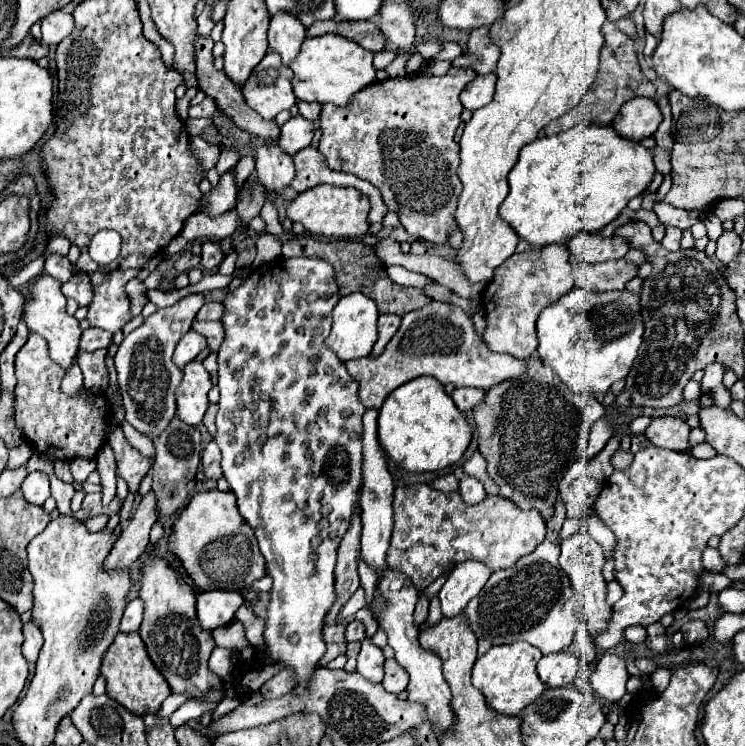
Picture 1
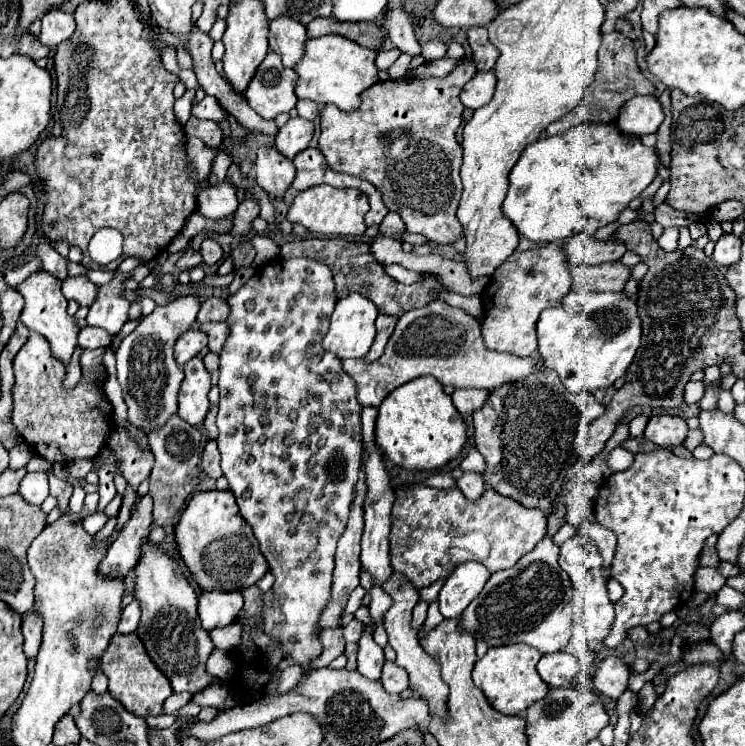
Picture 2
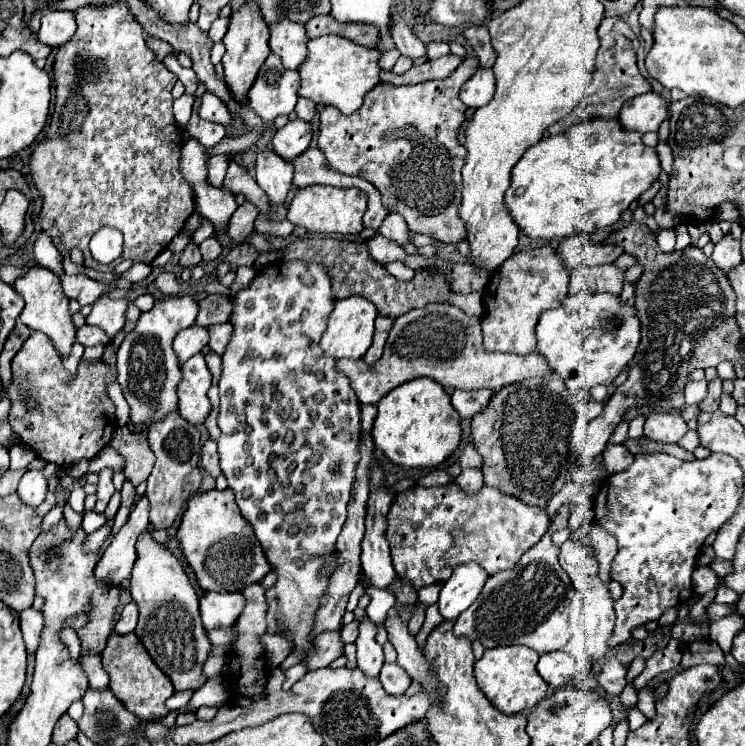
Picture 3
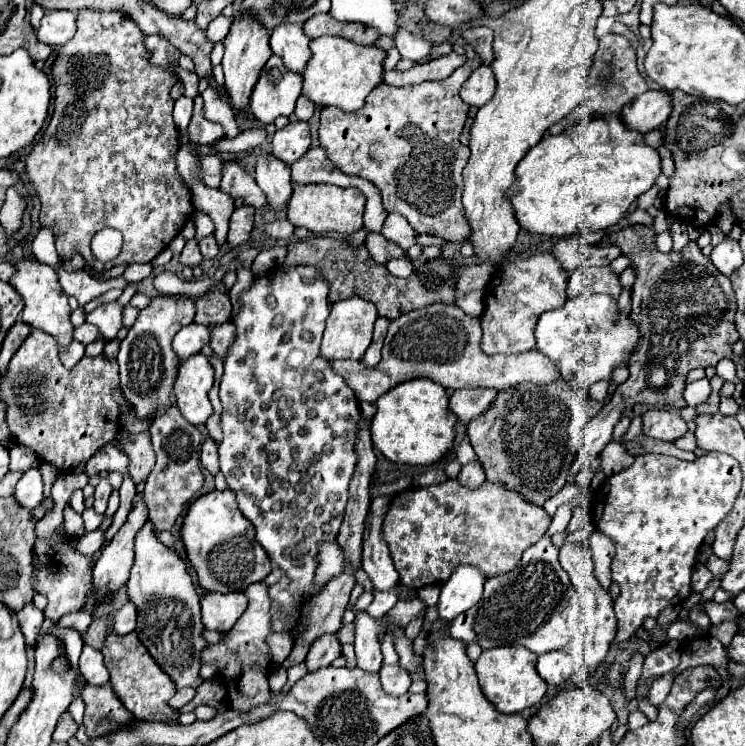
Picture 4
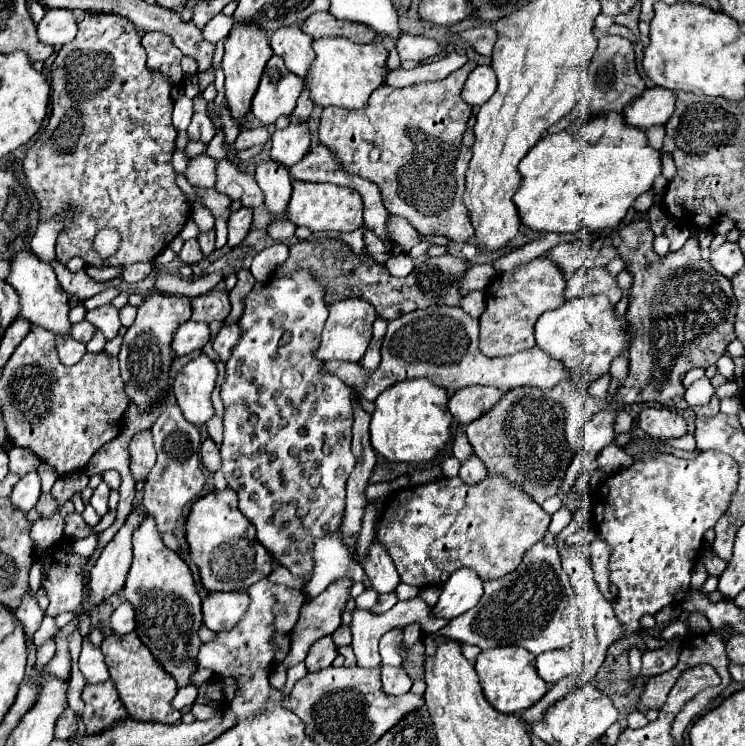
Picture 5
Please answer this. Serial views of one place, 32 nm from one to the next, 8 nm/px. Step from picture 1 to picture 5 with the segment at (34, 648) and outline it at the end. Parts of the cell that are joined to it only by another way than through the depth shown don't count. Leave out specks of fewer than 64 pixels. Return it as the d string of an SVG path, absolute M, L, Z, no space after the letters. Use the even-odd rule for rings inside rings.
M30 590L22 596L22 604L20 604L20 608L16 610L14 616L22 622L24 632L32 638L32 634L36 632L36 628L40 626L40 622L44 618L44 612L40 610L40 606L36 602L36 596Z

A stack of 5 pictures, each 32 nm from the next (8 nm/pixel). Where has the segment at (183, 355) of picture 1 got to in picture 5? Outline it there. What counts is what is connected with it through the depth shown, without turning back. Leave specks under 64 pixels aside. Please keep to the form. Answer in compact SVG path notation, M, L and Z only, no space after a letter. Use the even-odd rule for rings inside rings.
M188 320L178 328L178 332L174 336L174 342L172 342L172 348L178 356L182 356L182 354L190 354L190 352L206 346L208 342L210 342L208 324Z

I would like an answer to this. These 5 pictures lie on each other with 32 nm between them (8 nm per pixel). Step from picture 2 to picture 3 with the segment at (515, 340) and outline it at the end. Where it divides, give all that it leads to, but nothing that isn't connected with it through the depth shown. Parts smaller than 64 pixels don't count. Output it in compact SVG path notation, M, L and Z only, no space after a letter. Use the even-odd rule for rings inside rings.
M552 246L534 248L528 252L514 252L500 268L494 270L488 286L484 288L484 350L488 352L510 352L530 354L536 350L536 322L544 310L556 308L568 294L570 272L562 266Z

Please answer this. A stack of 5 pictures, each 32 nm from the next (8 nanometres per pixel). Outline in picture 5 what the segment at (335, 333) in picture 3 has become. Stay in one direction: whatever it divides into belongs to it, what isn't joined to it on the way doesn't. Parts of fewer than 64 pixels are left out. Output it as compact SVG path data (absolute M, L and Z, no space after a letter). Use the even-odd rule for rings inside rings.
M342 300L330 306L330 316L322 330L320 346L316 348L314 356L322 362L326 360L344 360L344 362L358 362L372 338L372 324L376 320L376 312L372 310L372 304L364 300Z

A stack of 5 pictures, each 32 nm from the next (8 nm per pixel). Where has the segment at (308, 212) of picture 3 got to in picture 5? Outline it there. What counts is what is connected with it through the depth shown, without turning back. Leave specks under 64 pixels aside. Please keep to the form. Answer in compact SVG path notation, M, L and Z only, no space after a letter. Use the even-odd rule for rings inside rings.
M292 180L288 214L296 226L306 226L312 232L352 232L362 228L362 198L358 192L344 186Z

